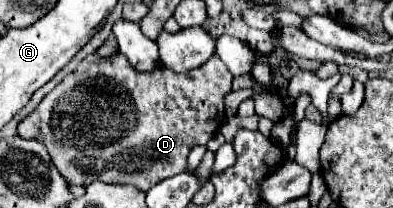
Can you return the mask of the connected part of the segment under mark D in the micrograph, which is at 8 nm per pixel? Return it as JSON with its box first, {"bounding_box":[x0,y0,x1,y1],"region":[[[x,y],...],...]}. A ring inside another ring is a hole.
{"bounding_box":[18,54,232,192],"region":[[[90,54],[18,124],[18,136],[44,142],[52,164],[68,184],[88,186],[94,180],[102,180],[108,184],[132,184],[146,192],[164,178],[186,170],[190,150],[196,144],[206,144],[220,128],[224,96],[230,90],[232,74],[216,56],[196,70],[176,74],[164,66],[154,72],[138,72],[122,54],[104,60],[98,54]],[[128,110],[136,112],[134,124],[122,130],[112,128],[112,116],[120,118]]]}

